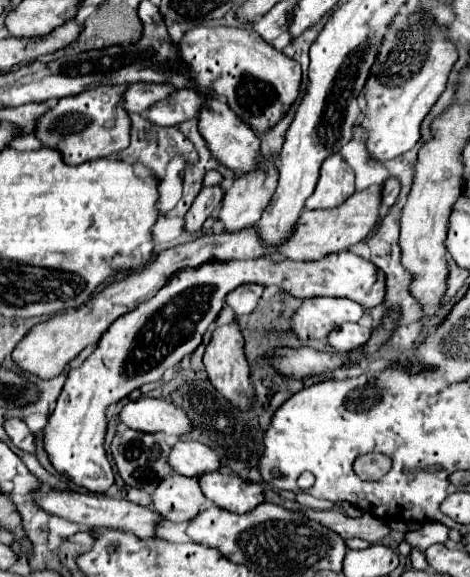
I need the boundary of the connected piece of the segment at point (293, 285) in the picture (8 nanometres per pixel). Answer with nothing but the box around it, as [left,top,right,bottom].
[43,251,385,493]

